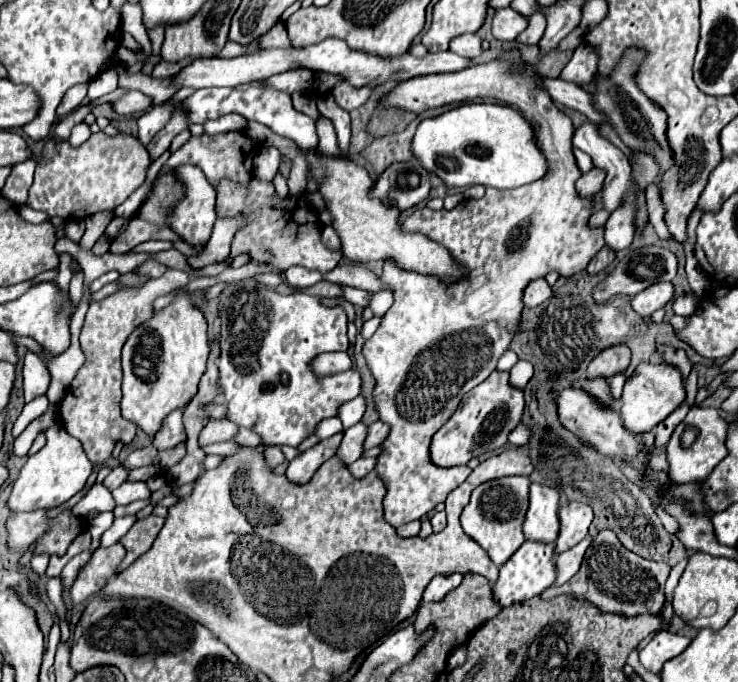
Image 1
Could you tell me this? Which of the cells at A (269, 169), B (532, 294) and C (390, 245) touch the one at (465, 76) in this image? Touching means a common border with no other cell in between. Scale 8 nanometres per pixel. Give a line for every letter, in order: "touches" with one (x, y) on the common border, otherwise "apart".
A: apart
B: touches (526, 287)
C: touches (437, 243)

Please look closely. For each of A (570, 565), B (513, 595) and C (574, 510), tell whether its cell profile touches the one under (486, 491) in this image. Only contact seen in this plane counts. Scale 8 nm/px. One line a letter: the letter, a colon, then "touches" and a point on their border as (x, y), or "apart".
A: apart
B: touches (513, 554)
C: apart

